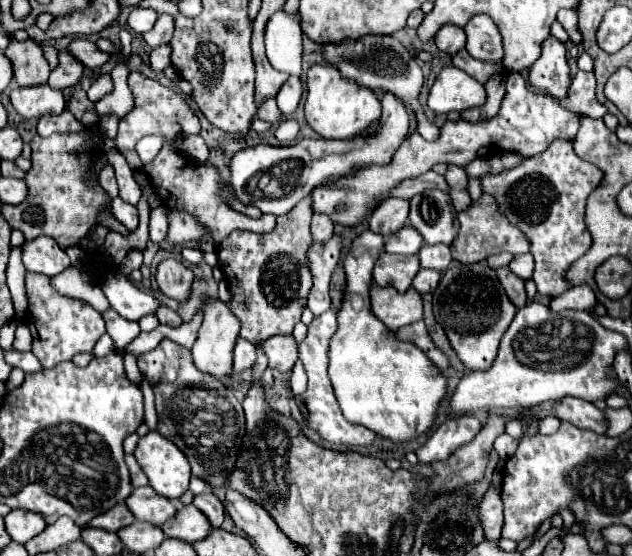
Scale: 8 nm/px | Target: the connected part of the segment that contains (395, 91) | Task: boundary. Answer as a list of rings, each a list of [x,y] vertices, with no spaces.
[[[367,34],[367,36],[361,36],[359,40],[347,38],[343,42],[323,44],[321,56],[325,58],[325,62],[329,66],[337,68],[345,80],[353,80],[359,86],[367,86],[373,92],[389,92],[389,94],[397,96],[403,104],[413,108],[413,114],[417,118],[417,132],[429,142],[439,138],[439,126],[425,116],[423,106],[419,102],[419,92],[423,86],[423,72],[421,72],[419,64],[415,62],[415,54],[409,52],[409,48],[405,48],[395,36]]]

